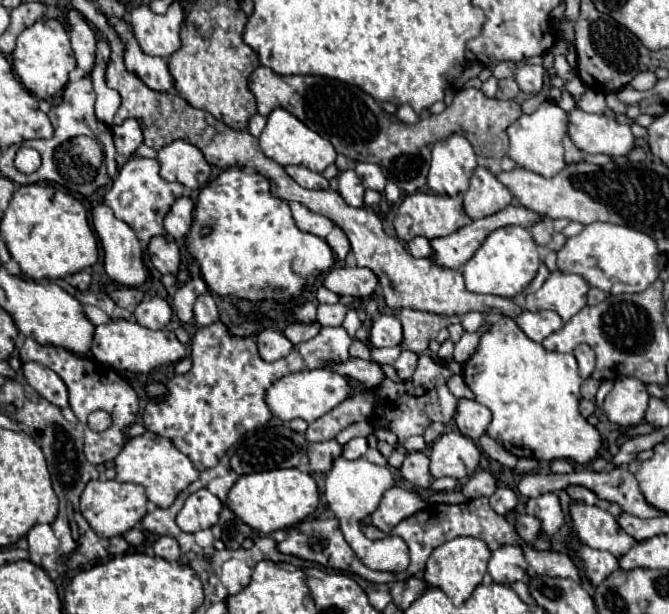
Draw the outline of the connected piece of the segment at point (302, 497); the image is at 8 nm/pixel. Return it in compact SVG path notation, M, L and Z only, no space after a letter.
M275 469L241 475L227 493L227 505L251 529L261 533L273 533L279 529L293 527L299 521L311 517L319 505L319 493L315 479L309 473L303 473L299 469Z

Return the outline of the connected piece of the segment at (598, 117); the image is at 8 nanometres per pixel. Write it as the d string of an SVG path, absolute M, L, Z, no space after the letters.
M577 107L567 115L567 135L581 151L603 155L625 155L635 141L629 125L605 113L585 113Z

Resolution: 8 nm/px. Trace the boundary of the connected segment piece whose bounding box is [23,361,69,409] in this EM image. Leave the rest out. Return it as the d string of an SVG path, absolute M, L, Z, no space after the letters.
M29 361L23 365L23 375L27 379L27 383L41 395L45 397L49 403L65 409L69 407L69 395L67 395L67 385L63 383L63 379L53 371L47 369L41 363Z

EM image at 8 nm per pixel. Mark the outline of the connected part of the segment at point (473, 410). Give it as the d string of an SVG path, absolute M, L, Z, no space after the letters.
M461 399L457 405L455 421L465 437L479 441L481 435L487 435L487 425L491 423L491 411L477 401Z

